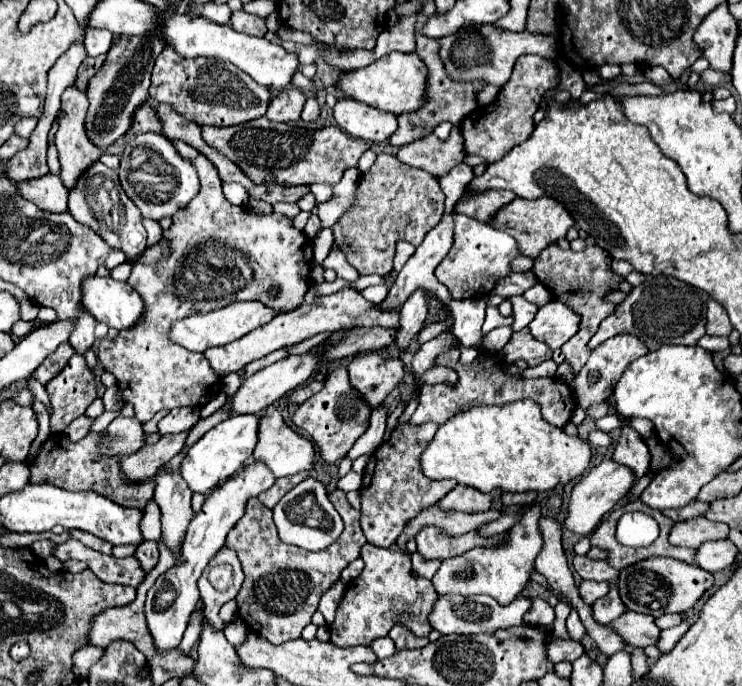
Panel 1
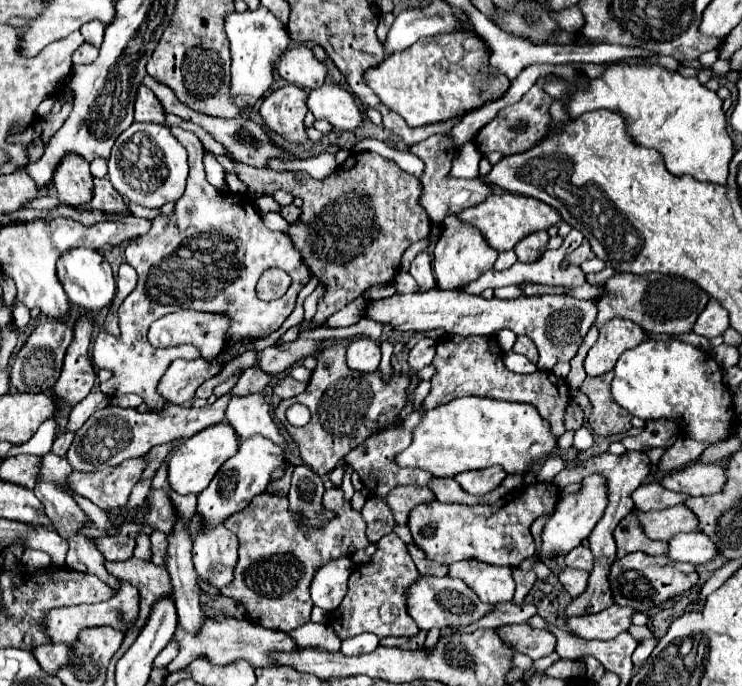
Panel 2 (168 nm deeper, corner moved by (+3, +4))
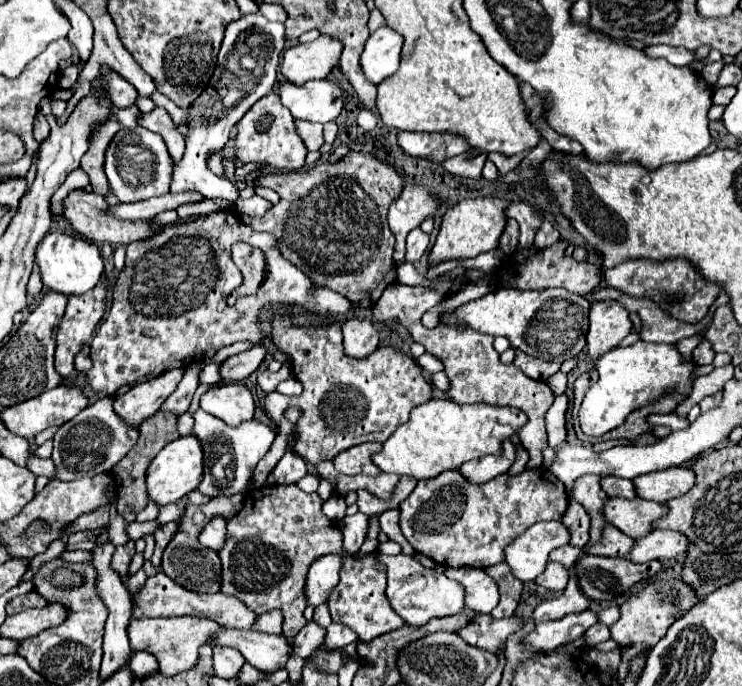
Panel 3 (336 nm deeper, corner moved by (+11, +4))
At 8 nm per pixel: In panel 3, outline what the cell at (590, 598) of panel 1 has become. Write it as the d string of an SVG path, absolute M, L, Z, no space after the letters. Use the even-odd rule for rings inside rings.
M548 562L546 570L534 582L548 590L564 590L568 584L568 578L570 578L568 568L564 568L562 564L556 564L556 562Z

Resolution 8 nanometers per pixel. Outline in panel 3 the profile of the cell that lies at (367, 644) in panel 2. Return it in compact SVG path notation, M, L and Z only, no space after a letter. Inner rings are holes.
M330 624L328 626L328 634L326 634L326 640L324 640L324 648L328 650L336 650L336 648L344 648L352 642L356 642L358 636L356 632L352 632L348 626L344 624Z

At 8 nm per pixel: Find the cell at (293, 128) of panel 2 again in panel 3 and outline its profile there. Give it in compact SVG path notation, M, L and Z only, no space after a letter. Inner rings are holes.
M276 94L264 96L236 124L234 150L236 150L236 158L242 162L266 162L268 166L278 170L300 170L308 154L302 138L296 132L296 120L288 112L288 108L280 104L280 98Z

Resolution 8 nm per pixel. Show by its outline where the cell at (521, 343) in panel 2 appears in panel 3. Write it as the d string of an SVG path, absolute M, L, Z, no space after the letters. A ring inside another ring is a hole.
M516 350L514 366L520 368L532 380L548 380L552 374L556 374L560 370L560 362L534 358L534 356L528 356L528 354L520 352L520 350Z

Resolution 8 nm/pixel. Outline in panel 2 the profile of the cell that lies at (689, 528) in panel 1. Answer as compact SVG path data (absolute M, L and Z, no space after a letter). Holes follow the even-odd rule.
M684 504L660 512L638 512L638 518L644 524L644 532L648 534L648 538L664 542L670 542L676 534L682 532L696 532L700 526L694 512Z

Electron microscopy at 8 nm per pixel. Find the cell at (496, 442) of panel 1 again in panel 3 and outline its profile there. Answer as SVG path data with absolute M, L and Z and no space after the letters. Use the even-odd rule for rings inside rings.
M434 398L412 408L408 422L400 424L392 436L388 436L382 450L372 456L372 462L388 474L412 476L418 480L436 478L444 470L460 468L460 464L472 458L500 454L502 440L512 438L524 420L524 412L514 408L496 408L490 404L462 406L446 398Z

